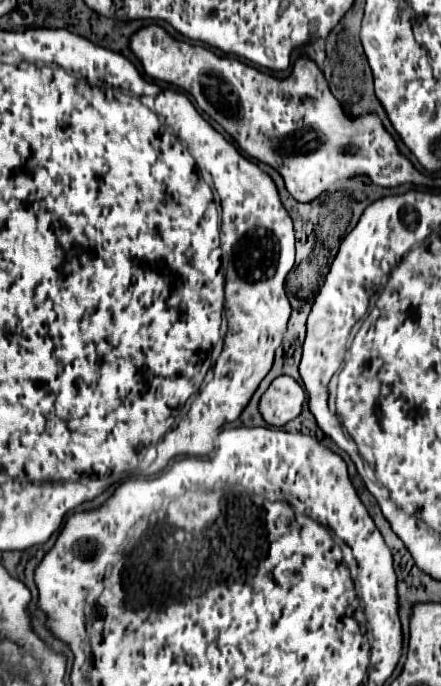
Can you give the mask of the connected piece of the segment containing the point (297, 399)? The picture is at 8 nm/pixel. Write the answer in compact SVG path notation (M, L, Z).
M279 376L263 394L259 410L267 424L285 426L287 422L295 420L301 414L303 402L305 402L303 388L291 376Z

